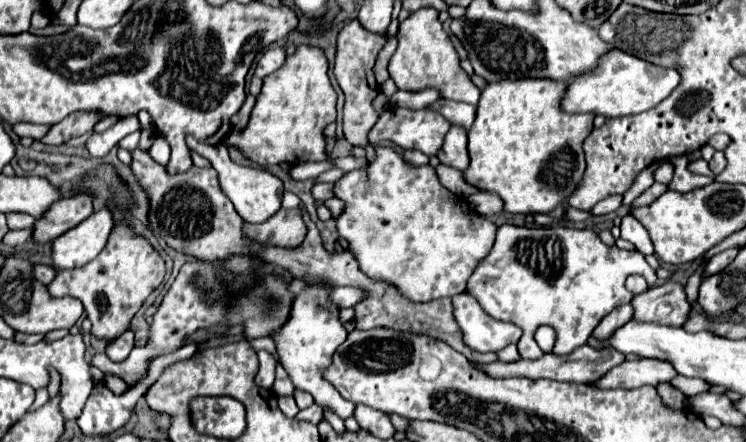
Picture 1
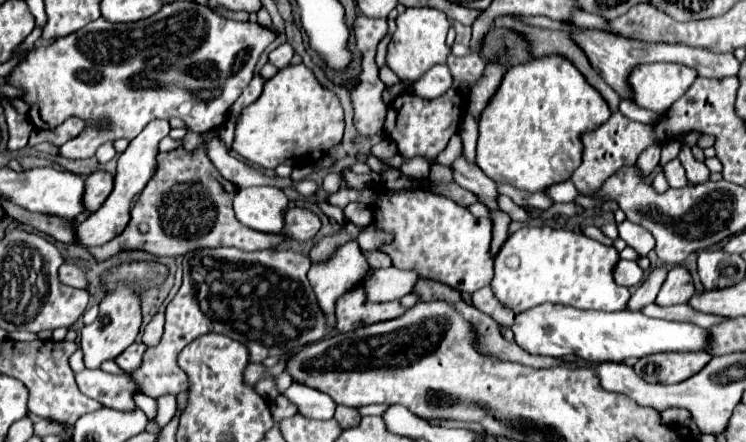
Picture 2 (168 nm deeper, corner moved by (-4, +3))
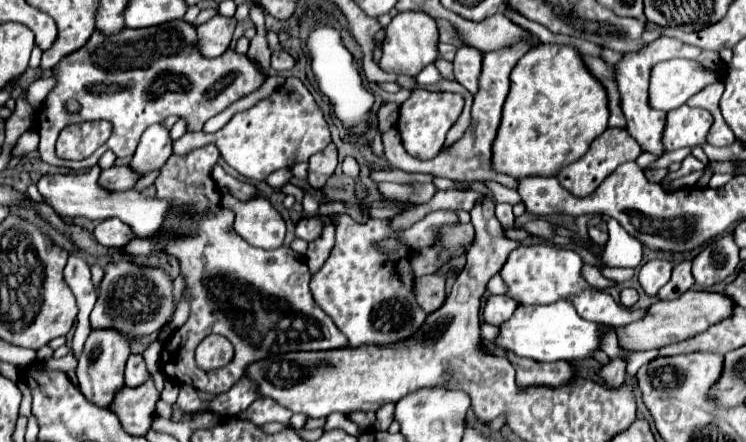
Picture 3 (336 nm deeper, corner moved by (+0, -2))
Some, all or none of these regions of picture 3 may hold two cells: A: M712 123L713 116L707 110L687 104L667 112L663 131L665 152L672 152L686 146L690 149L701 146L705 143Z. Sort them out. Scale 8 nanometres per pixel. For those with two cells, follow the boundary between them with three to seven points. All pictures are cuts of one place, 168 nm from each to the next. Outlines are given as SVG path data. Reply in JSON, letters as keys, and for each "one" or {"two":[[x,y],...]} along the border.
{"A":"one"}

